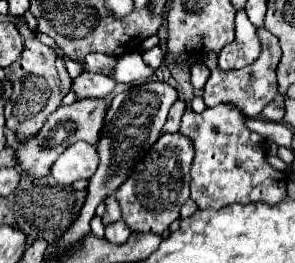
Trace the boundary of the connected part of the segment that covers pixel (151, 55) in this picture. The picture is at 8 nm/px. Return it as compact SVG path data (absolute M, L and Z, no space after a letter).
M159 46L143 52L143 60L145 60L151 68L155 68L155 70L163 64L163 58L165 58L165 56L167 56L167 52L165 52L163 48L159 48Z

